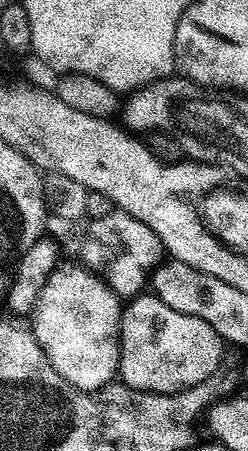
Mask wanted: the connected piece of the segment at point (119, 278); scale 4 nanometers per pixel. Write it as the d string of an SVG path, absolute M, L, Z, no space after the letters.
M113 210L102 218L92 220L87 230L82 236L82 245L84 244L84 260L89 272L95 272L117 296L121 298L135 298L145 291L146 285L150 280L150 273L158 264L165 259L166 249L161 242L158 234L146 224L131 215L129 212Z

